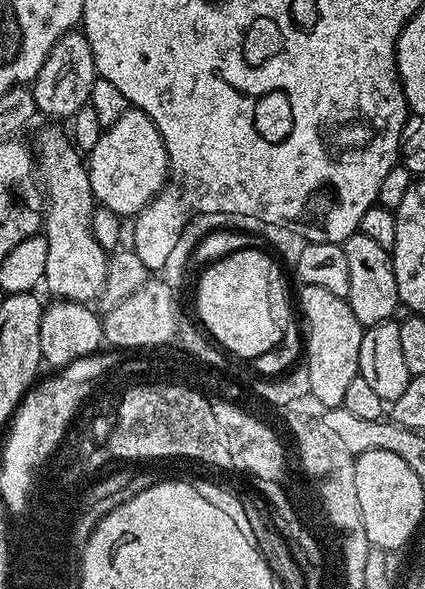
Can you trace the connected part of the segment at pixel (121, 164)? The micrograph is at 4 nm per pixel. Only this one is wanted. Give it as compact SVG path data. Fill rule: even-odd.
M131 106L114 126L104 129L98 146L87 153L86 165L95 203L121 218L135 218L168 182L168 155L162 134L142 109Z

